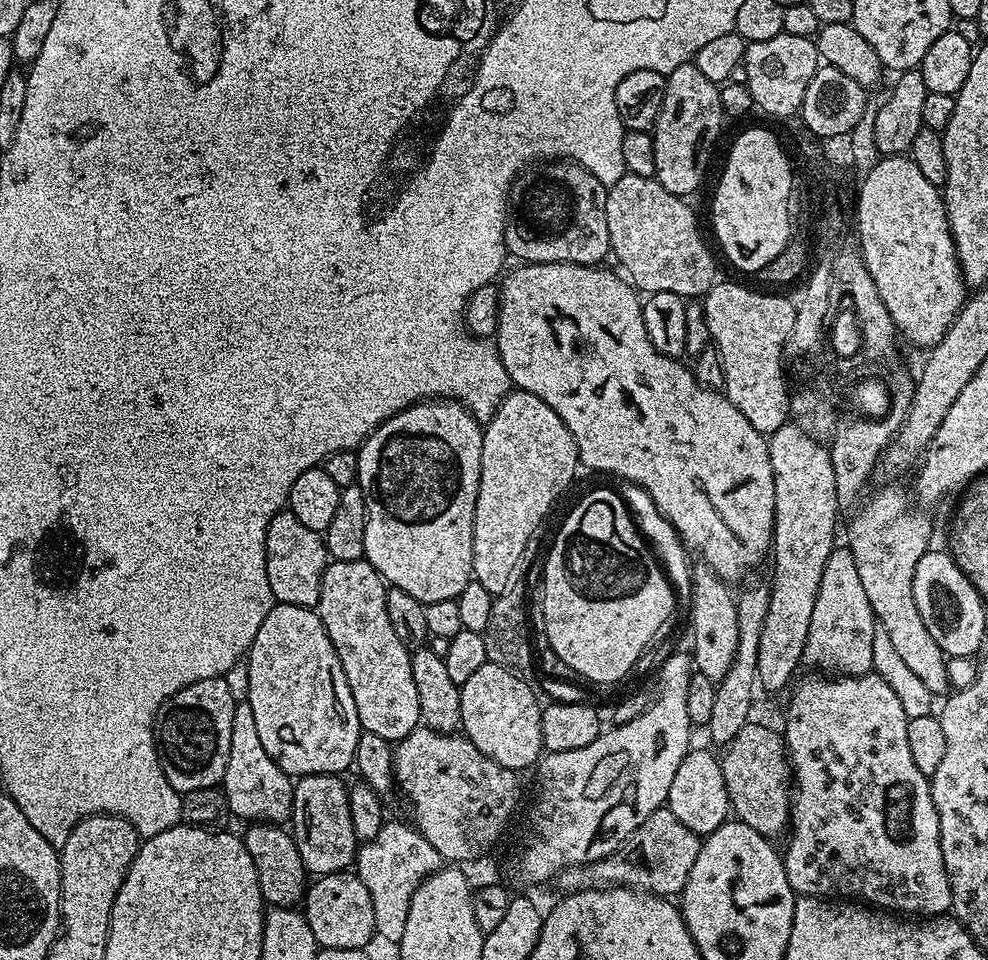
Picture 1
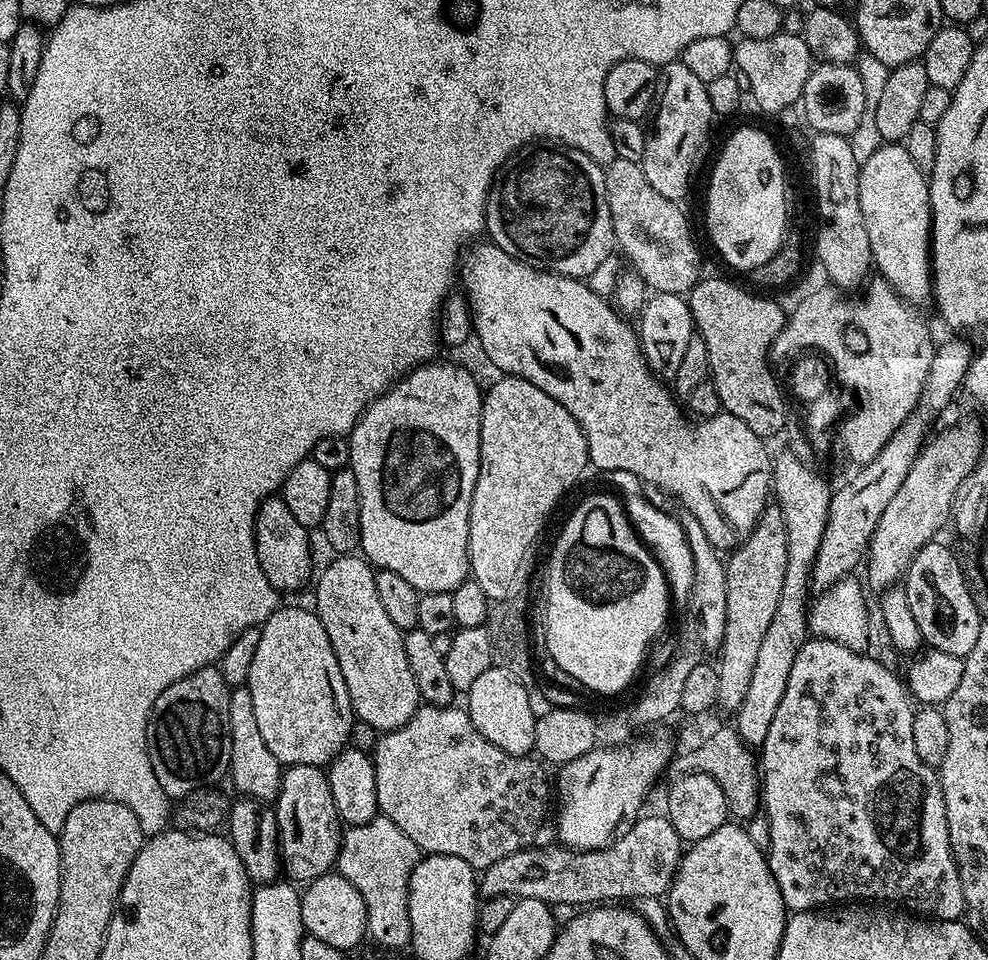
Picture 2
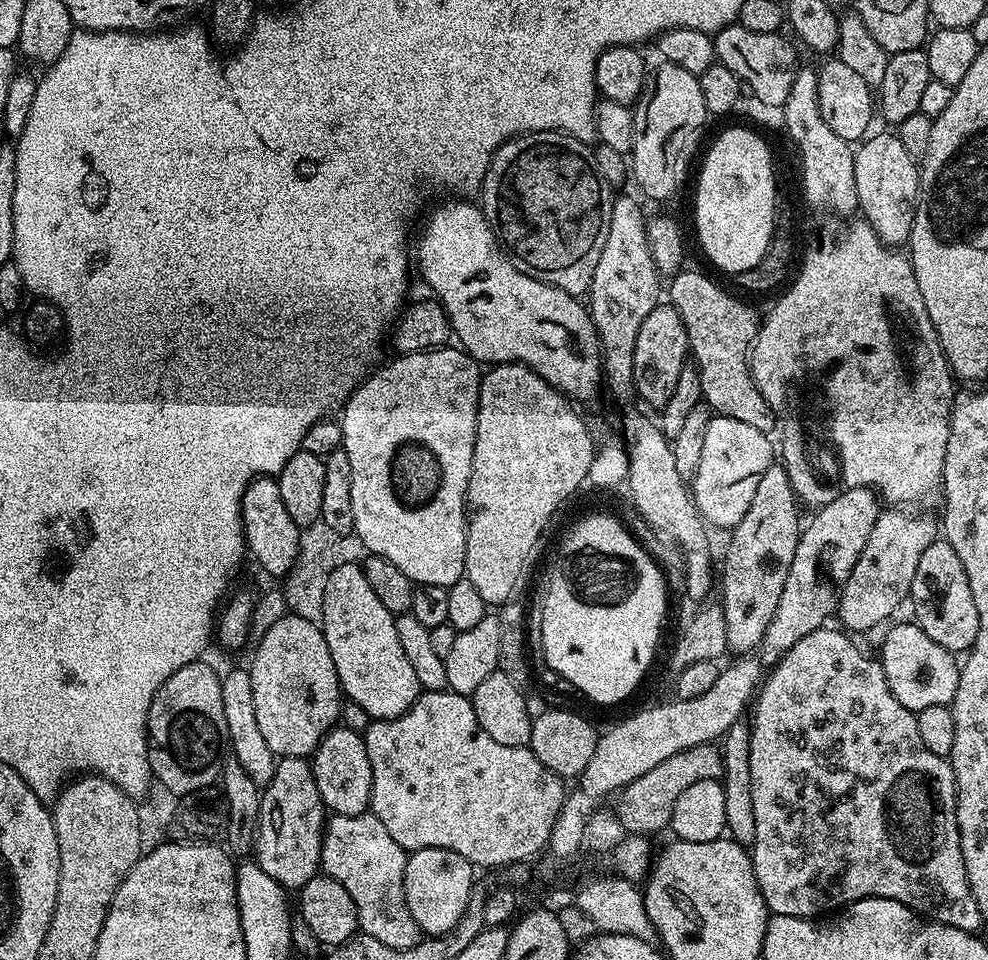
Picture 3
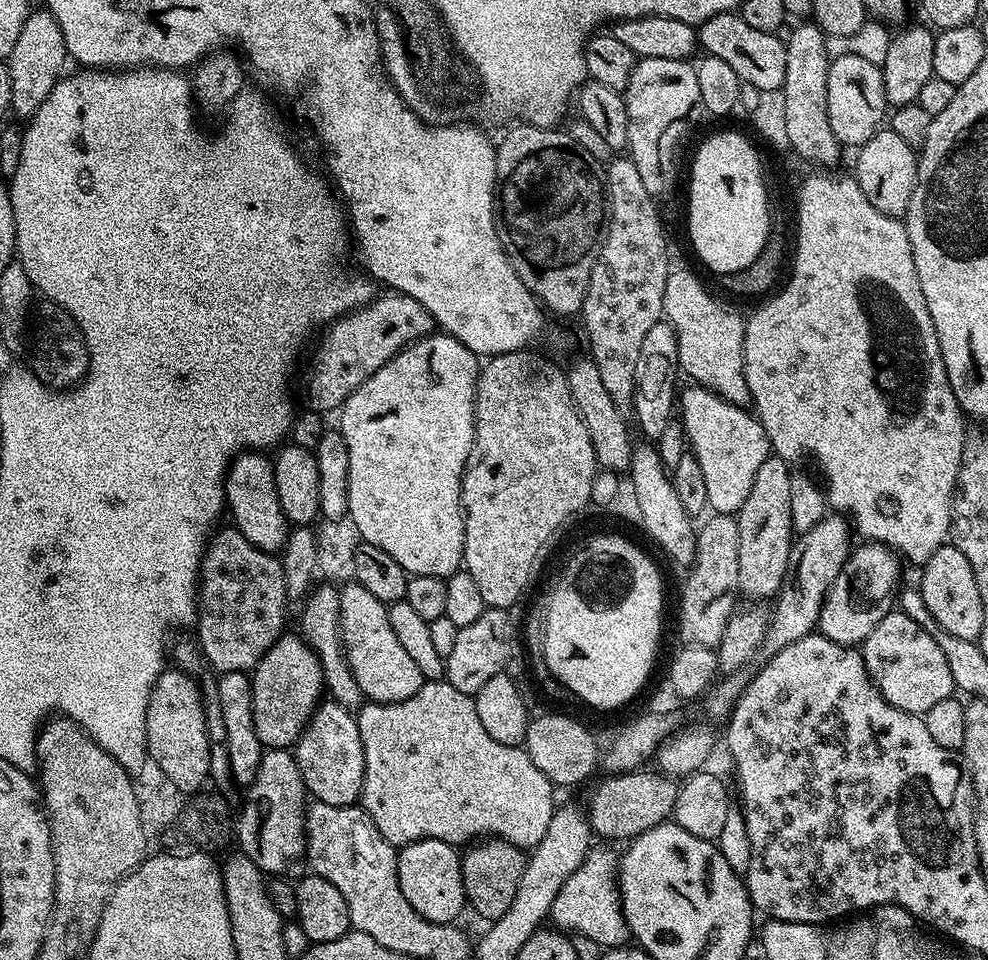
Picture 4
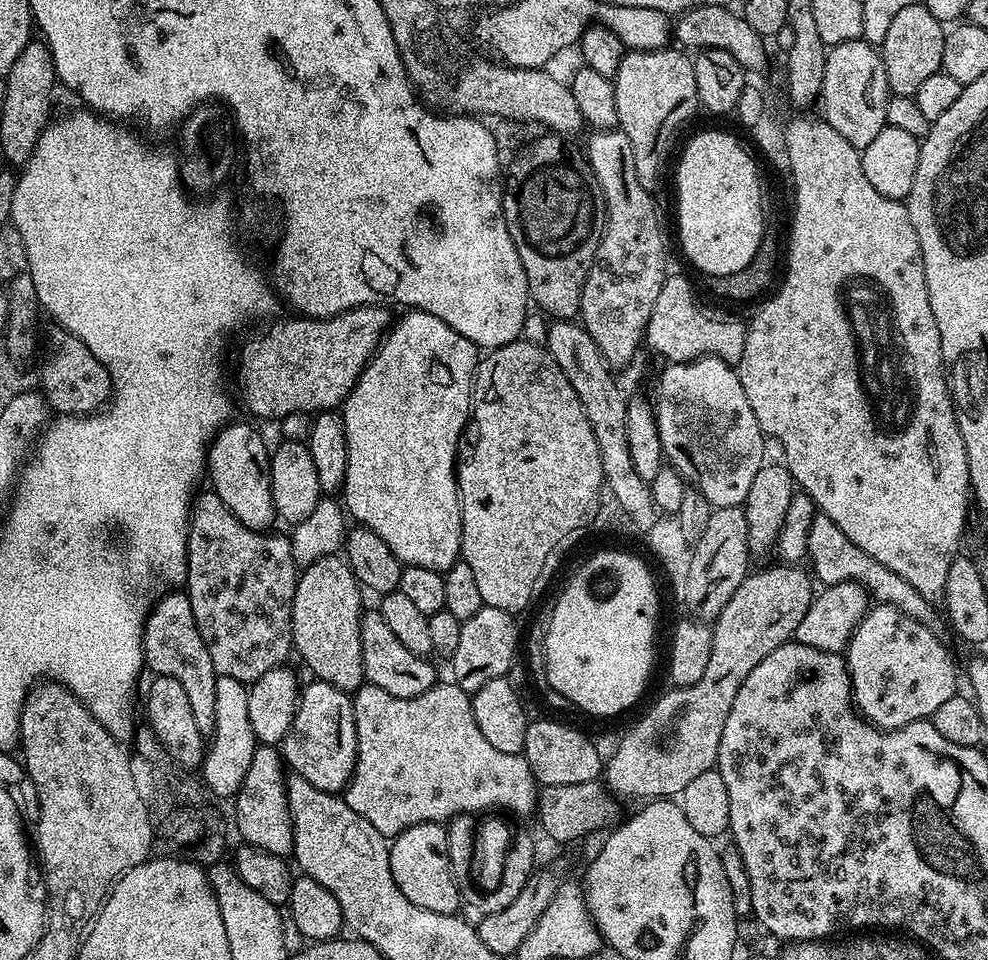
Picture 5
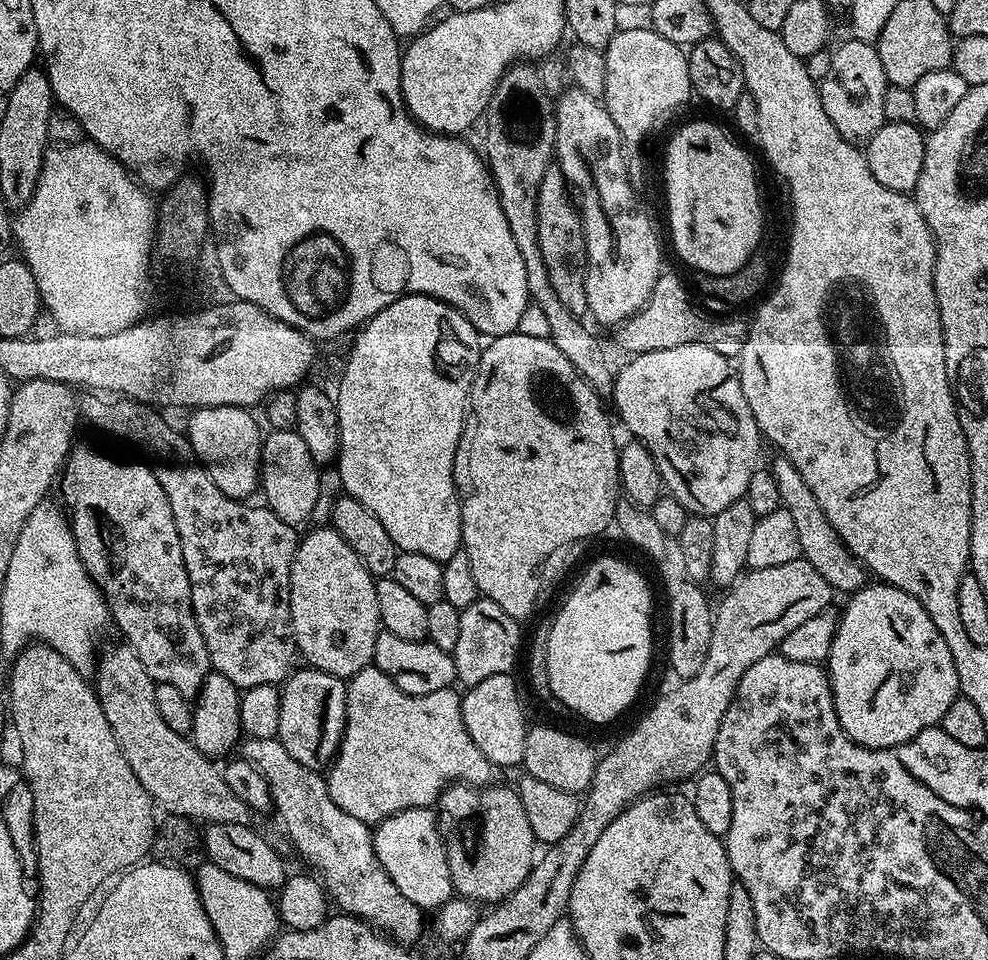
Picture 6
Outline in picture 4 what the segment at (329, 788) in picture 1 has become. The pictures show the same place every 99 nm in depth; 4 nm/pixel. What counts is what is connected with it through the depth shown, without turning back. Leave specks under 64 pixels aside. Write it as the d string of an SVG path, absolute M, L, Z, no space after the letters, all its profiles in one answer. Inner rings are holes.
M269 748L264 753L258 766L258 774L254 774L254 782L247 785L248 797L244 800L244 809L238 812L238 823L234 828L234 836L240 844L239 851L257 864L261 872L272 878L300 878L305 875L308 858L308 831L304 829L304 813L306 811L306 793L302 774L296 765L295 755L286 748Z

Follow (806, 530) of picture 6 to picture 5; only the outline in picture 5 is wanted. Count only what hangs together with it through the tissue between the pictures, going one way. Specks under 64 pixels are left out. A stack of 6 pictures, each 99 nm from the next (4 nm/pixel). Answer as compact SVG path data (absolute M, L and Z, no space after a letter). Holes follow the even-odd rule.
M816 514L810 524L806 560L807 563L812 563L811 571L819 583L821 580L821 585L841 584L842 582L861 584L876 604L894 606L894 610L902 610L902 614L906 614L906 618L914 618L914 622L922 622L922 626L926 626L937 634L943 633L943 628L946 628L937 605L922 598L922 594L918 594L918 590L914 590L914 586L910 586L910 582L906 582L906 578L901 578L899 574L894 574L894 570L882 566L882 562L878 562L878 558L870 558L870 554L866 554L866 550L854 546L854 542L850 542L850 538L846 538L846 534L842 534L842 530L838 530L838 526L834 526L834 522L830 522L830 518L826 515Z

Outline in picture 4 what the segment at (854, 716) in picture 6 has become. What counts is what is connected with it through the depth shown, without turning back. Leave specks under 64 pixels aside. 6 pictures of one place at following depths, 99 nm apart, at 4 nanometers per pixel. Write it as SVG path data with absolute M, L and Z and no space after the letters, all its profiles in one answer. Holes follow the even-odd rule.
M888 612L865 638L862 655L874 686L882 698L898 710L923 714L930 710L930 706L942 702L942 698L953 695L956 688L950 666L942 654L942 646L938 646L938 642L934 642L934 638L905 612Z

